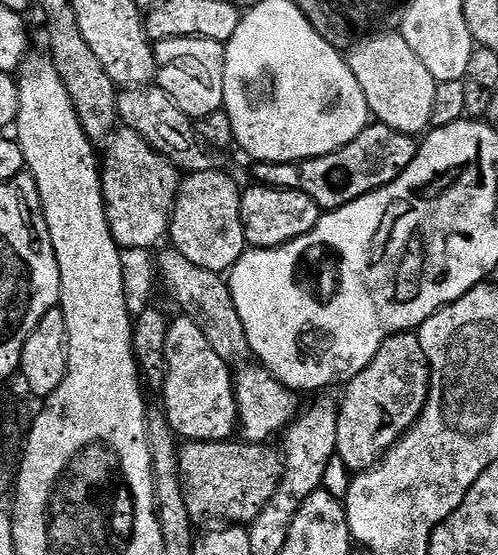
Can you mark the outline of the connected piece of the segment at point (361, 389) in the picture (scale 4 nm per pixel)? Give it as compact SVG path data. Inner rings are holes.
M415 332L395 333L382 347L378 355L343 390L344 398L338 401L338 443L336 456L346 463L353 474L363 473L379 465L390 449L400 442L401 437L412 428L422 415L428 398L428 360L422 351L422 343Z

